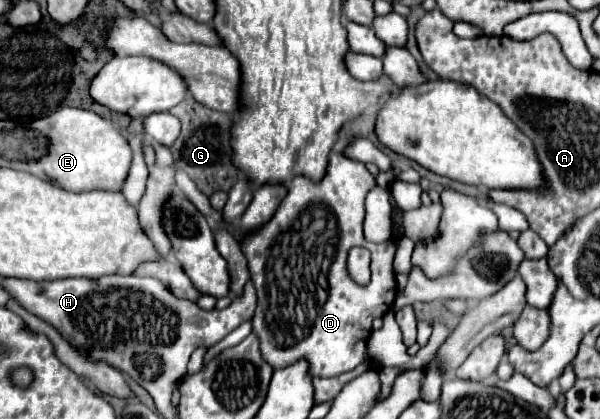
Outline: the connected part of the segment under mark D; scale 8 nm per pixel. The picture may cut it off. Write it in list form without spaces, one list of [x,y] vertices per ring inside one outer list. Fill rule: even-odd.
[[[330,154],[330,164],[328,164],[328,174],[326,174],[326,180],[318,182],[318,184],[312,184],[308,182],[308,178],[294,178],[294,182],[290,184],[288,188],[288,194],[286,198],[280,202],[274,218],[264,224],[258,232],[254,234],[248,234],[244,240],[242,240],[242,252],[248,260],[248,268],[250,268],[250,280],[256,288],[256,296],[258,296],[258,306],[256,306],[256,312],[252,316],[252,332],[258,336],[260,340],[260,352],[262,352],[262,358],[274,368],[286,368],[290,364],[296,364],[298,360],[306,360],[308,362],[308,374],[310,376],[320,376],[320,378],[330,378],[330,376],[338,376],[342,372],[348,372],[352,370],[354,366],[358,366],[362,360],[364,360],[364,354],[366,354],[366,342],[368,342],[368,336],[372,332],[372,320],[374,318],[380,318],[384,316],[392,302],[394,302],[394,294],[396,294],[396,282],[394,282],[394,270],[392,270],[392,260],[394,260],[394,240],[390,242],[384,242],[384,244],[374,244],[374,242],[368,242],[364,238],[364,232],[362,232],[362,224],[364,224],[365,218],[365,198],[366,194],[376,186],[376,180],[374,176],[366,170],[366,166],[354,158],[348,158],[344,154]],[[352,246],[364,246],[372,252],[372,280],[366,288],[360,288],[358,284],[354,284],[348,274],[346,274],[346,254]]]

